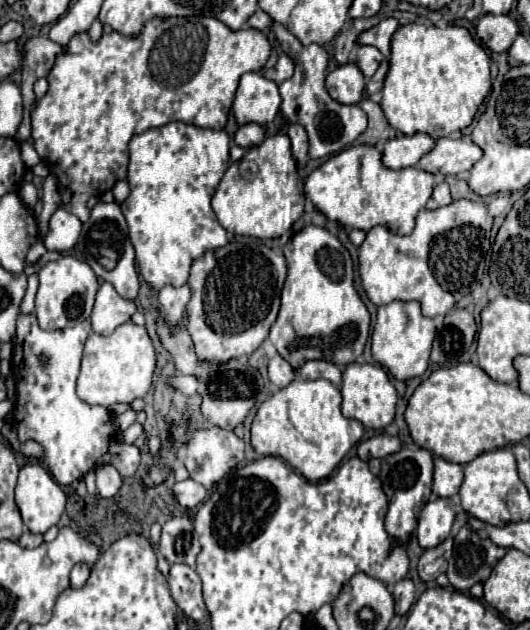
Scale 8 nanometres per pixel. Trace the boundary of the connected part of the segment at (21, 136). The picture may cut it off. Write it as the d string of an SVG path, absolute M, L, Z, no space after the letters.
M32 38L26 42L26 54L22 62L22 98L24 98L24 120L18 128L16 140L26 142L30 138L30 104L34 102L34 82L46 78L56 62L56 56L64 52L64 46L50 38Z

